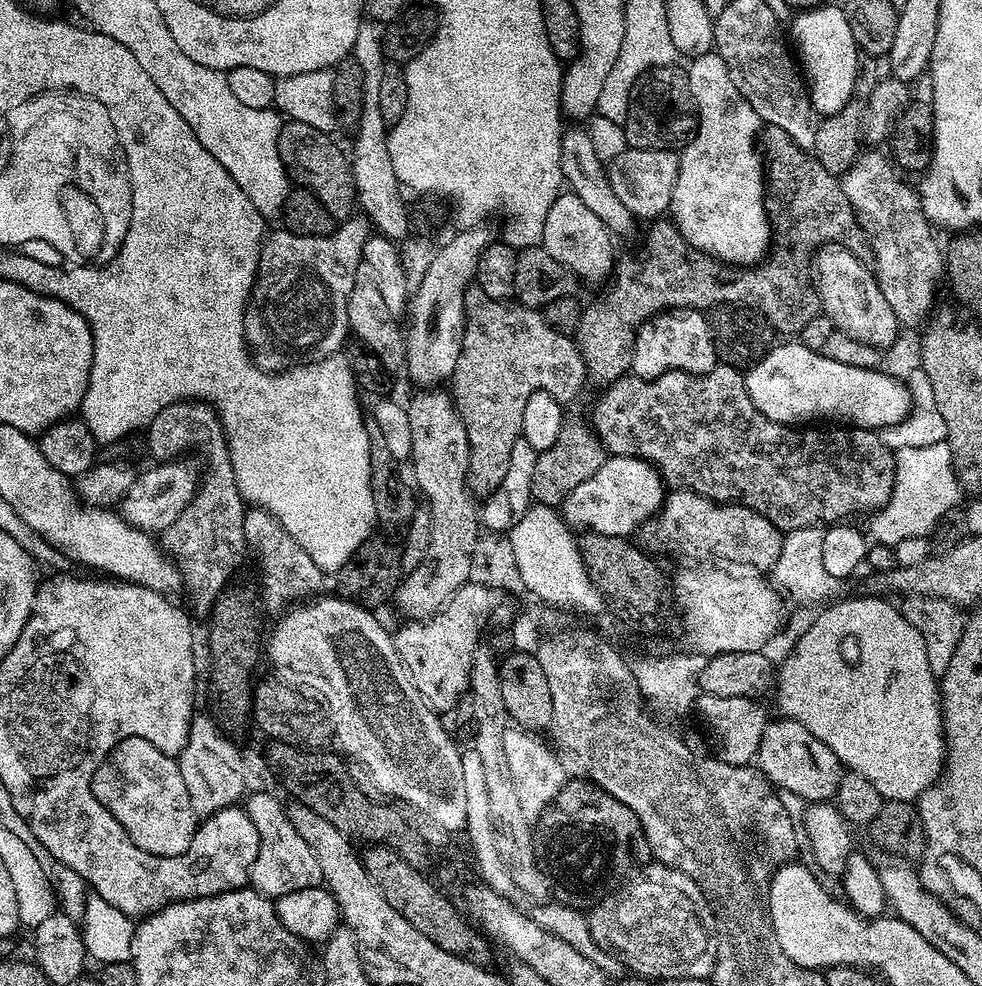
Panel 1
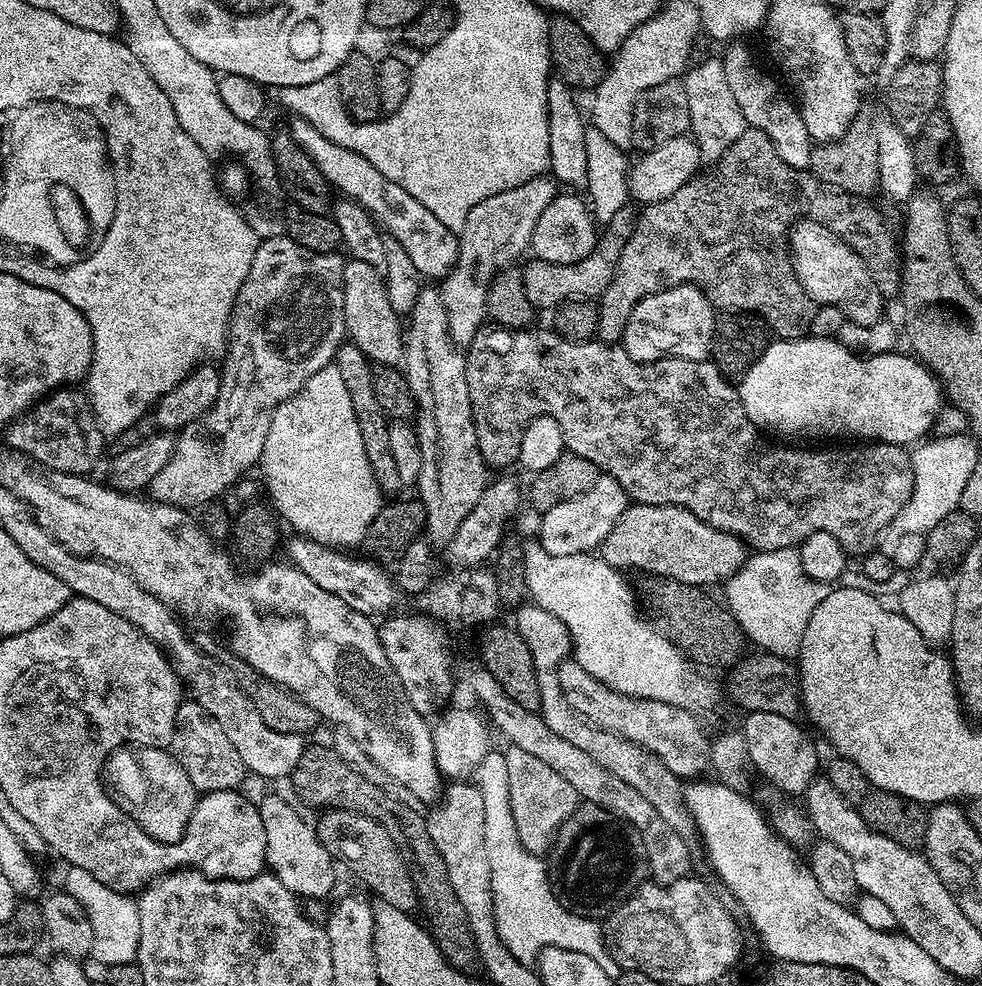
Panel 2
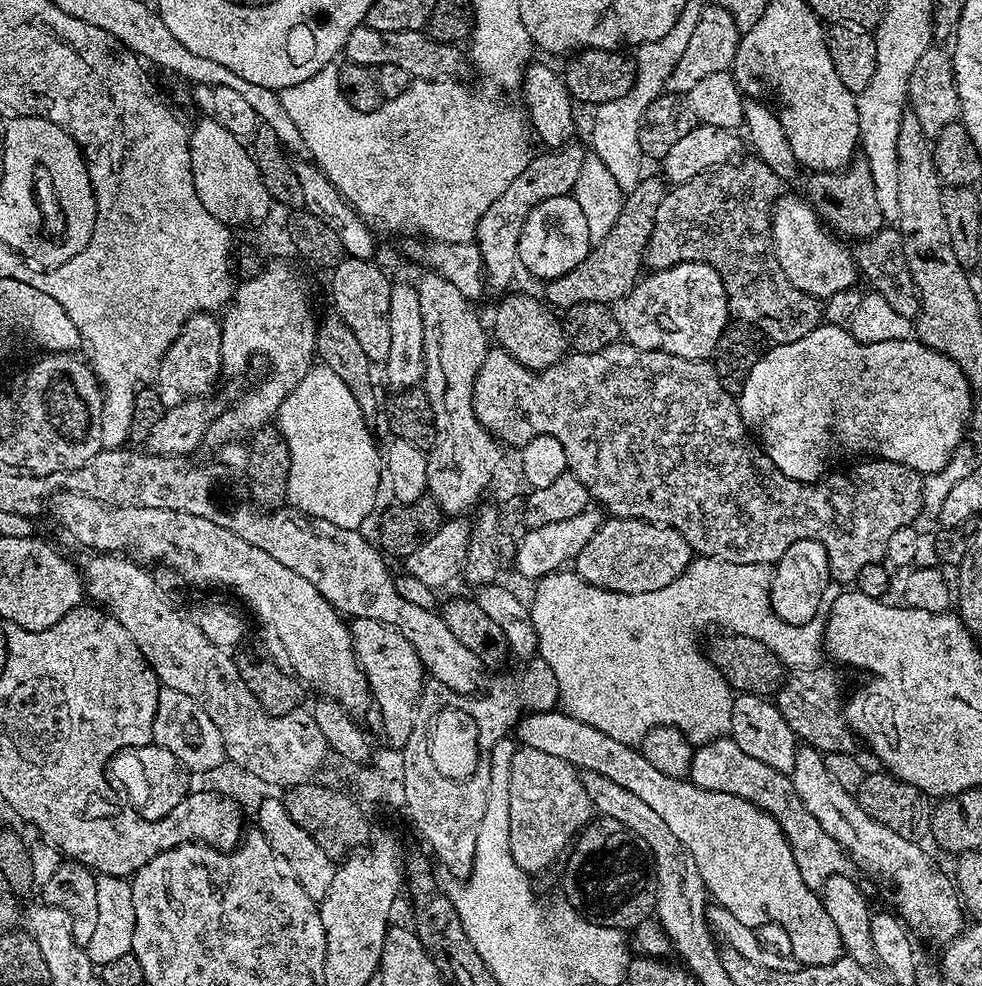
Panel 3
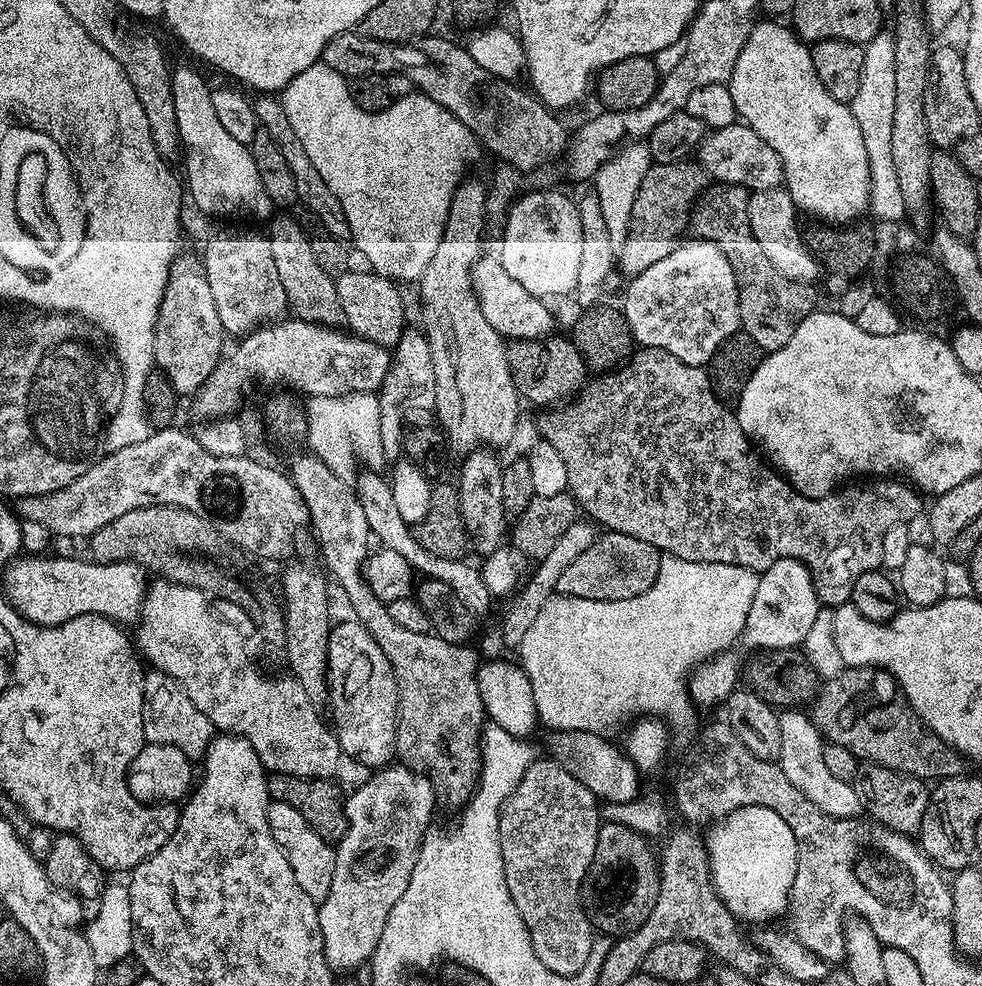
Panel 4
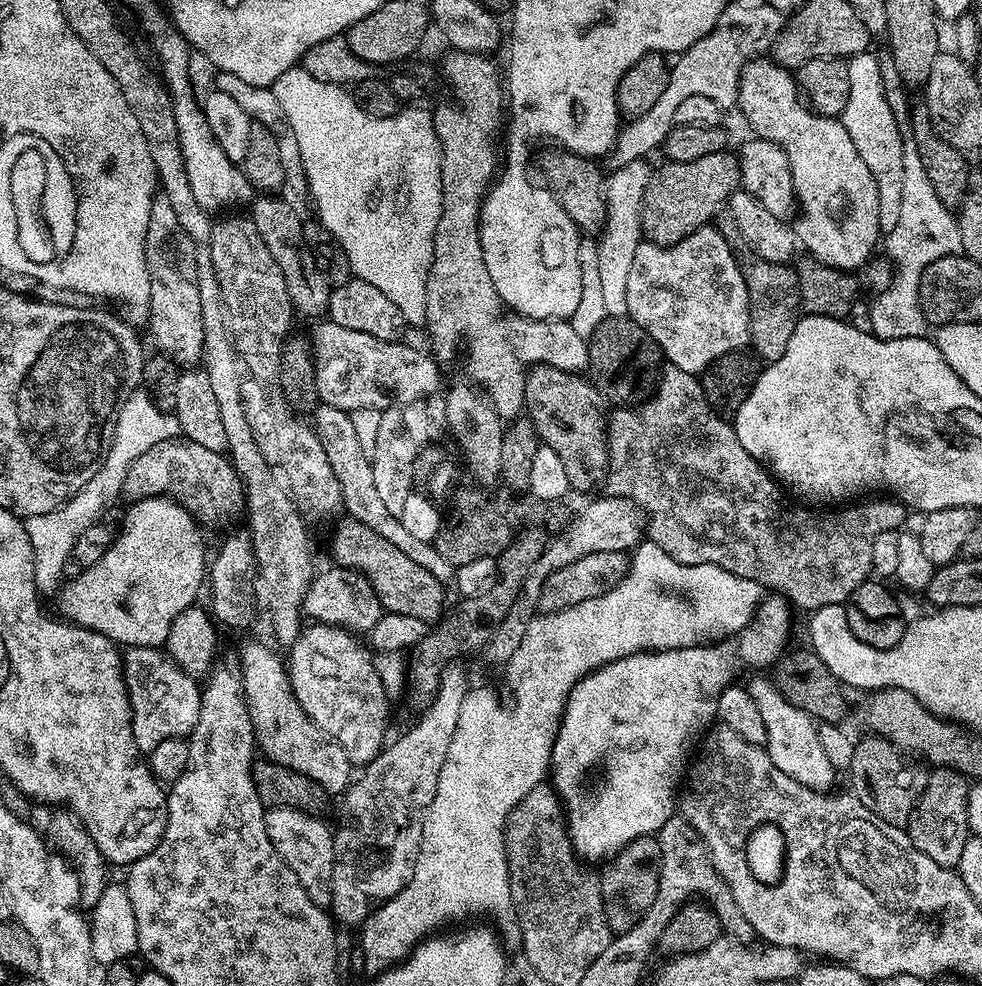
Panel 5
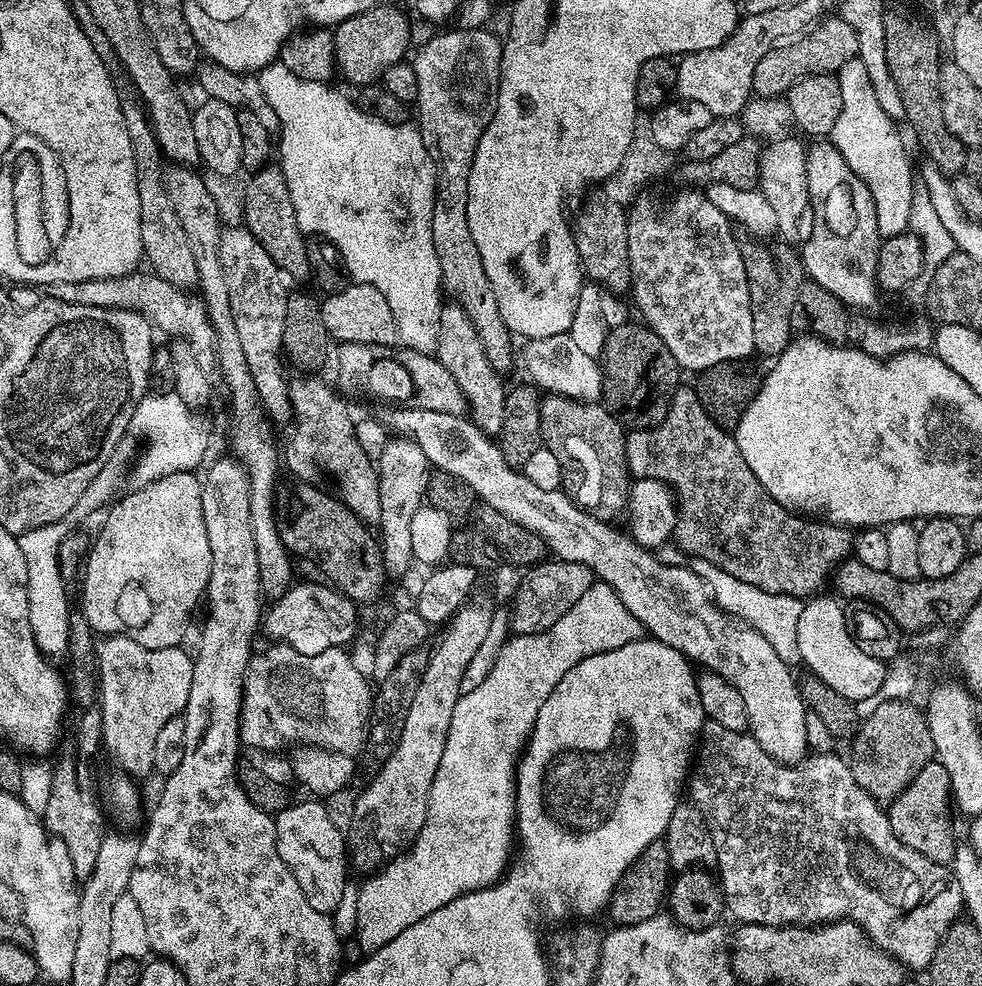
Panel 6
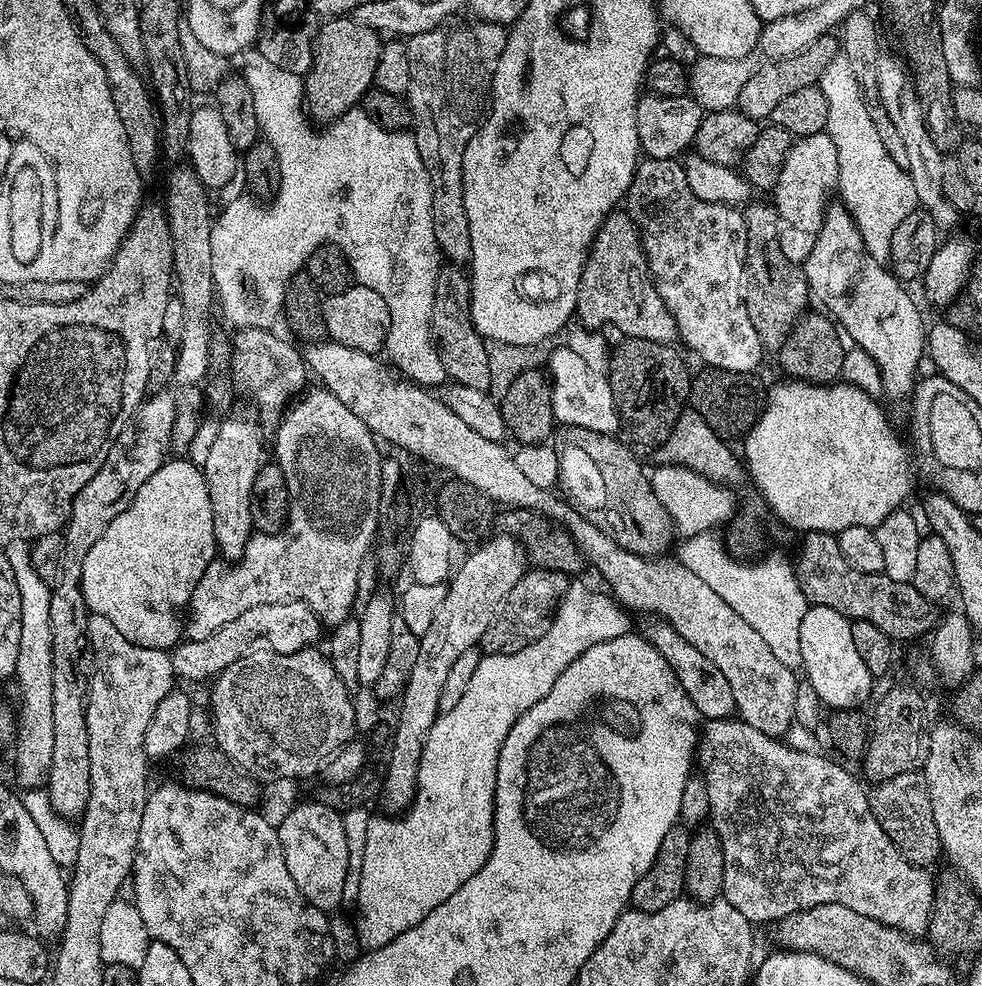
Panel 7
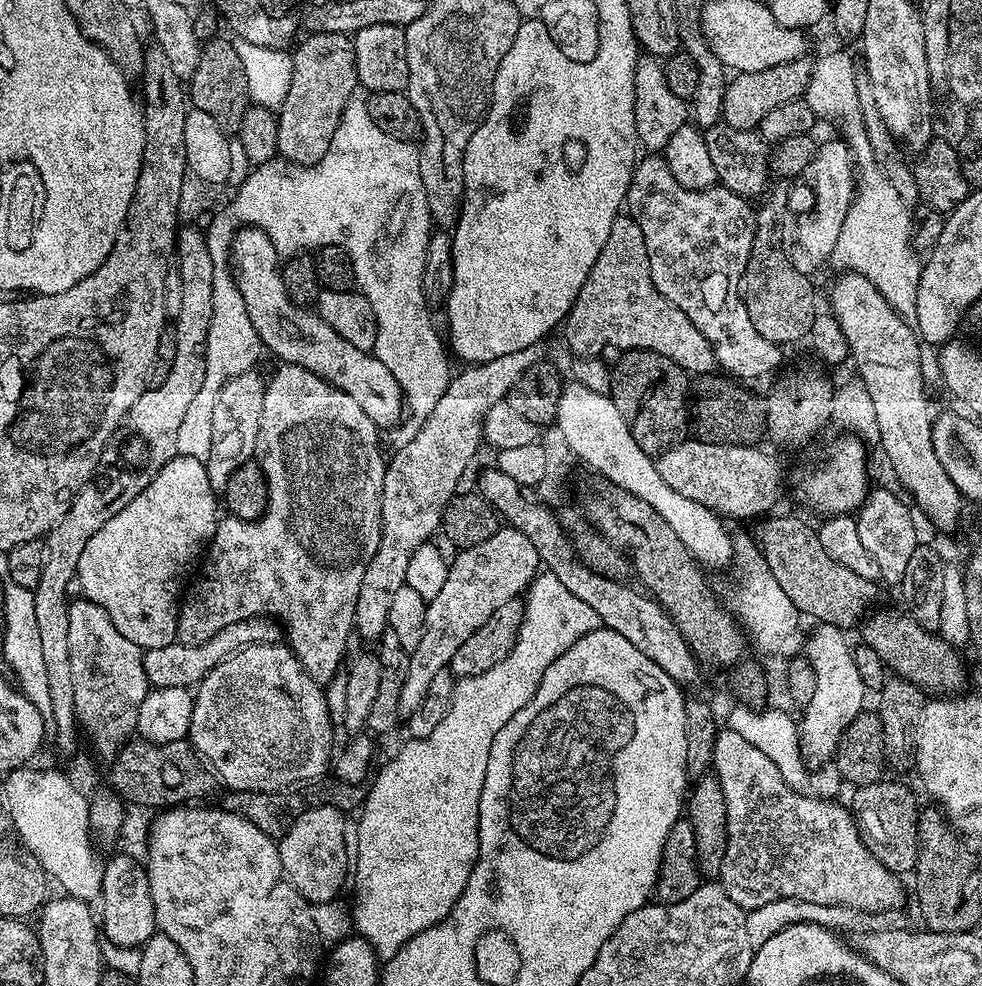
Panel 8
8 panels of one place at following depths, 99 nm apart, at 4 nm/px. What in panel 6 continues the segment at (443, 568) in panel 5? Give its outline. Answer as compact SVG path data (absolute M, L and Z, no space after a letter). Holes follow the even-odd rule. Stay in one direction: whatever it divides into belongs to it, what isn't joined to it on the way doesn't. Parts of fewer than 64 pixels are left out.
M300 374L289 381L293 419L282 458L292 468L302 464L302 456L312 456L315 462L340 483L339 497L345 507L367 524L379 523L381 506L375 463L369 451L355 436L356 424L345 402L316 374Z

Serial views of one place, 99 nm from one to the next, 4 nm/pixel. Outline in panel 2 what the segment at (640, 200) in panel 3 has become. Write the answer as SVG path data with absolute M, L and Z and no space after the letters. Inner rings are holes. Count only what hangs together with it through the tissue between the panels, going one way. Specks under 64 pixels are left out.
M632 206L618 210L597 239L594 251L576 264L555 264L535 258L529 259L529 264L523 265L522 268L522 286L526 286L526 298L530 298L533 309L555 310L568 300L581 299L592 302L599 298L606 286L610 286L610 278L614 278L618 258L622 258L622 248L626 246L630 234L636 228L637 215L637 209Z

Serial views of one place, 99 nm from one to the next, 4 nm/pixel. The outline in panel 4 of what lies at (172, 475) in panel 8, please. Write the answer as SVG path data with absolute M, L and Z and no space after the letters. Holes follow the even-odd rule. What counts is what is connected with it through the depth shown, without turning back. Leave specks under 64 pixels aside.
M20 554L17 560L15 557L3 569L3 595L29 622L54 628L79 621L76 620L79 616L104 616L121 626L135 625L139 621L146 591L146 572L140 565L133 564L131 560L113 564L83 564L68 556L48 555Z

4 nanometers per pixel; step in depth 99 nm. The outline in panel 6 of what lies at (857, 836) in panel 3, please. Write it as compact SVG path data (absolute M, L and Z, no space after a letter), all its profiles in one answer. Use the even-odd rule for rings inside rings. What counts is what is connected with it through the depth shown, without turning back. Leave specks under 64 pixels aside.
M392 406L389 412L382 416L383 423L389 429L393 428L396 436L407 436L426 454L429 465L433 469L454 474L454 478L462 478L470 490L474 490L477 501L481 505L498 510L498 514L506 514L510 522L518 522L522 526L538 534L544 540L544 547L557 560L578 562L591 569L597 581L609 584L622 598L622 604L644 627L645 633L653 640L661 640L674 650L683 652L693 665L703 666L709 672L716 672L730 686L742 694L746 702L746 716L748 718L748 732L775 760L783 764L799 764L809 755L810 749L806 742L806 707L803 696L800 695L800 685L797 677L792 677L793 669L782 658L778 658L778 650L766 642L766 638L758 630L754 630L745 620L732 616L723 608L718 607L712 598L712 589L700 577L695 567L683 564L667 564L660 559L655 551L637 544L631 536L620 532L606 520L599 520L590 515L584 508L579 508L572 497L564 490L542 490L526 478L523 471L517 470L506 462L499 443L493 437L487 436L471 419L454 414L442 414L438 410L425 408L406 408Z

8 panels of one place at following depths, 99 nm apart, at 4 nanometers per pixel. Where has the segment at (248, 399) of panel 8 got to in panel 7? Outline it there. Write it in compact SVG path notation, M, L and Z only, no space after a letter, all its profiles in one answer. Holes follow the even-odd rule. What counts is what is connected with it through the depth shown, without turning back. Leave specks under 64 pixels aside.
M232 416L219 421L220 429L214 438L214 447L202 465L206 490L210 490L210 510L214 514L214 538L219 555L225 561L235 562L244 553L244 547L254 534L250 498L258 470L265 463L264 444L260 441L262 428L255 419Z

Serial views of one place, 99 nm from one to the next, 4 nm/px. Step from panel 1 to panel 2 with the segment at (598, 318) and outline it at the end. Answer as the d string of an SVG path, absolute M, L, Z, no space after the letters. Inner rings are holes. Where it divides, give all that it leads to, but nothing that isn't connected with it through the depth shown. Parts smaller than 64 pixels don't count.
M745 127L742 135L728 147L727 151L724 152L724 155L721 156L719 160L715 161L714 168L716 168L716 176L706 179L704 184L696 184L697 182L683 184L678 190L674 190L674 194L670 194L670 198L662 198L662 202L643 205L642 211L636 217L636 228L630 234L626 246L622 248L622 258L618 258L618 266L614 270L614 278L610 278L610 286L606 286L606 290L598 298L600 321L598 322L596 331L601 341L616 342L623 337L624 331L626 330L626 322L630 318L634 306L638 306L638 302L643 296L658 294L667 288L690 283L695 284L697 288L702 289L702 291L706 293L713 308L724 314L755 314L773 333L776 331L775 335L779 337L779 339L799 340L809 335L808 327L814 318L817 305L812 303L811 298L806 294L806 290L802 290L802 286L798 282L796 271L792 265L792 254L788 251L788 238L792 230L792 225L795 224L797 220L803 220L805 218L828 216L824 217L826 218L828 227L835 230L835 232L856 251L862 258L862 262L866 262L866 266L870 270L872 277L876 279L876 285L882 295L886 298L892 298L892 296L899 297L901 295L902 252L898 247L897 237L896 240L892 237L892 232L888 229L887 222L880 217L879 210L876 209L874 205L868 204L872 202L859 196L841 194L827 186L822 187L820 181L812 175L811 171L786 166L786 162L782 162L782 158L778 158L778 150L774 150L774 142L770 142L768 135L757 128Z

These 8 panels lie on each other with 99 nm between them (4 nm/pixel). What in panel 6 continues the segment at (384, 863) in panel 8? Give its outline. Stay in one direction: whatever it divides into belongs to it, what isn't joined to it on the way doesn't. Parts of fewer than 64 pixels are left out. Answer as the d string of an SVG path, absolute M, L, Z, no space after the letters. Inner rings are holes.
M594 582L590 590L586 590L586 594L582 594L582 598L578 598L578 602L574 602L558 622L554 622L554 626L545 632L513 635L504 643L494 666L490 666L490 674L486 674L486 682L463 693L454 706L446 744L442 746L442 758L430 786L422 830L407 851L400 854L405 856L397 855L392 858L397 860L389 859L383 867L371 873L356 896L354 938L364 953L386 946L386 942L390 942L390 938L398 938L406 926L414 926L414 922L426 918L426 914L434 914L438 906L446 906L446 902L462 894L495 884L504 875L514 848L516 762L528 742L528 735L532 733L538 710L542 710L542 702L546 702L546 698L550 698L550 690L562 682L562 674L578 666L582 658L590 658L606 650L618 650L618 646L626 646L626 642L634 642L644 635L643 625L622 604L622 598L614 594L612 587Z

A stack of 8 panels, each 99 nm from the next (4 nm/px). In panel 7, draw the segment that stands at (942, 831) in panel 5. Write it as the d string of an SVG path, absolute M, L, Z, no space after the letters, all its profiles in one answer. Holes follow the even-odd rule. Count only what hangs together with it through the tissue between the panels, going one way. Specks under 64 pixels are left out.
M923 771L898 774L898 778L879 781L869 791L868 801L874 818L878 818L878 826L886 830L890 842L894 842L894 846L909 862L932 866L936 859L941 859L938 826L934 826L934 810L930 806L930 786L926 786Z

